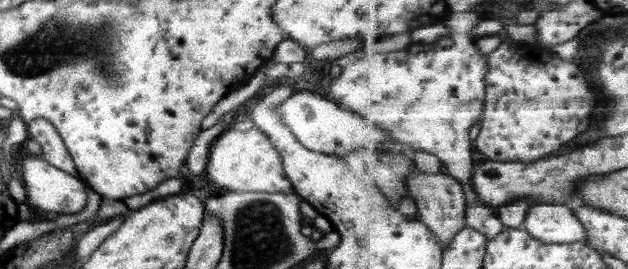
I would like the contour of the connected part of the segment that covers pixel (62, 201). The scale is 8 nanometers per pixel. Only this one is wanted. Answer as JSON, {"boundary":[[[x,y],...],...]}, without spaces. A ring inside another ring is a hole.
{"boundary":[[[25,153],[22,159],[21,169],[23,173],[24,189],[26,191],[26,201],[18,204],[19,218],[22,221],[29,219],[30,213],[56,212],[60,214],[72,214],[81,212],[86,204],[89,187],[79,178],[69,175],[66,171],[61,171],[53,167],[43,158],[37,155]]]}

